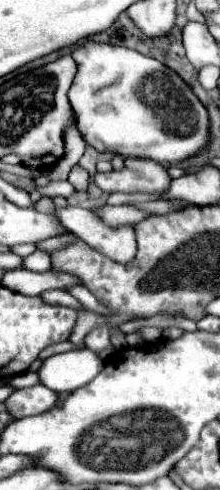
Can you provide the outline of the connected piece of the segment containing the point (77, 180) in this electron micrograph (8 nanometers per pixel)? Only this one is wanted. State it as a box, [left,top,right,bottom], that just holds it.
[69,165,89,191]

